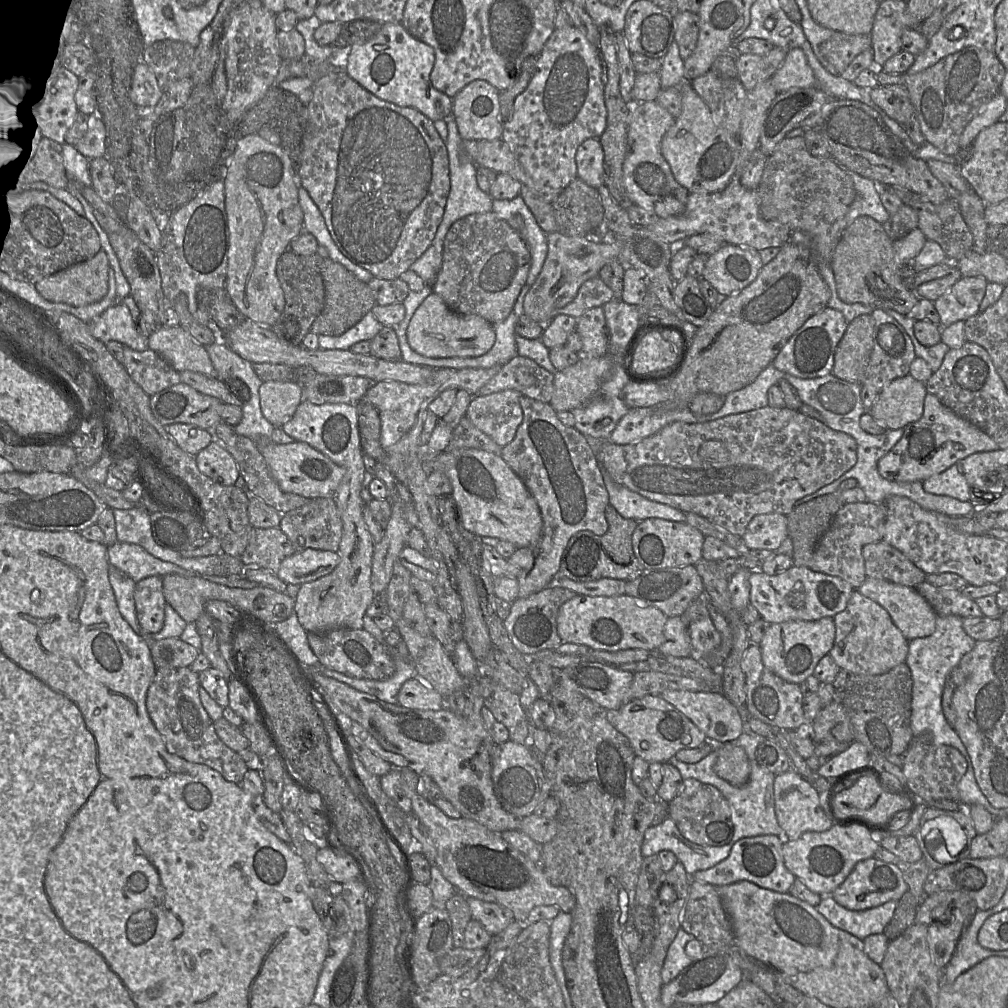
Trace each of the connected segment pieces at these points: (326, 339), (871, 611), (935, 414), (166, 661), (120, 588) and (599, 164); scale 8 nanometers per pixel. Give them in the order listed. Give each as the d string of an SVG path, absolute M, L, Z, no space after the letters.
M369 312L341 336L318 335L319 348L322 350L349 350L355 343L371 341L382 328L383 325Z
M854 590L842 612L836 614L835 642L829 655L849 674L879 675L905 663L909 641L893 623L891 616L881 605Z
M927 393L921 418L904 427L900 440L879 460L878 471L888 481L924 481L971 454L998 449L997 443L985 432L956 415L935 395Z
M180 638L155 641L149 649L155 668L190 667L200 653Z
M110 564L108 578L120 614L137 635L143 635L144 631L137 622L135 612L134 590L136 583Z
M597 138L583 141L575 154L577 177L598 189L604 185L604 154Z

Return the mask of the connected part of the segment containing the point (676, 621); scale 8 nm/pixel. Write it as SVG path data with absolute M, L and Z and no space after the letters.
M681 616L668 618L664 626L664 642L658 650L665 655L674 657L693 655L689 628Z

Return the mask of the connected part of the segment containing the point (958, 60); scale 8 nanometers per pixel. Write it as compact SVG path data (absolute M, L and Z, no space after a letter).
M969 46L916 74L888 74L881 70L877 81L879 85L904 85L925 140L942 153L954 156L960 149L959 140L966 126L1000 92L1006 71L994 52Z

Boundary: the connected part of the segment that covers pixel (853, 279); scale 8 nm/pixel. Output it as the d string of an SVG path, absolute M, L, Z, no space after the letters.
M859 216L844 230L831 259L838 296L843 302L861 303L875 309L888 308L901 315L911 315L919 298L901 281L893 243L884 224L869 216Z

